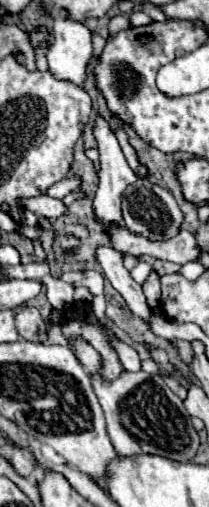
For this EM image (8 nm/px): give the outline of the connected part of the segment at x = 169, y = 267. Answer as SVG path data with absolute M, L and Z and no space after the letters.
M158 258L152 262L152 268L154 268L154 272L158 272L160 276L164 276L164 274L174 274L174 272L180 270L180 266L176 266L174 262L164 262L164 260L158 260Z

